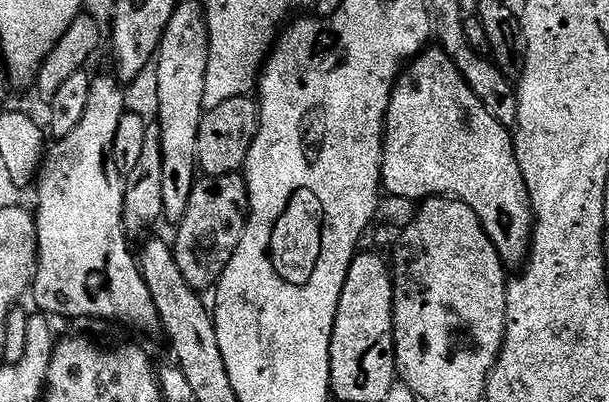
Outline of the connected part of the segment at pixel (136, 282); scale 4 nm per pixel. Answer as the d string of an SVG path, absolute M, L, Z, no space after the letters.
M113 74L94 75L91 78L91 89L88 93L88 105L85 106L84 115L80 118L80 123L63 139L57 140L45 152L41 163L41 170L37 174L36 188L38 187L38 207L36 206L36 229L38 230L38 268L34 270L34 282L32 284L32 293L34 291L34 303L39 312L47 316L67 315L70 319L115 319L118 323L131 323L134 327L139 327L148 334L159 334L162 331L162 322L160 313L156 313L156 301L152 301L152 293L148 293L148 285L138 268L138 261L135 252L130 252L130 247L126 244L128 232L126 222L122 220L124 213L124 197L126 188L124 186L123 176L112 169L110 158L112 157L112 141L116 141L116 129L120 126L120 117L127 114L125 105L126 92L123 84L119 82Z

